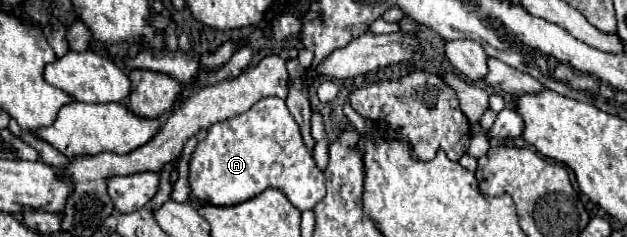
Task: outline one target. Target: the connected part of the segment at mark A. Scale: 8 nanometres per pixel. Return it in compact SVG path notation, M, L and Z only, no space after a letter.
M264 97L246 113L214 123L206 137L198 141L188 181L192 197L198 203L212 205L236 205L260 195L268 187L276 187L296 209L306 211L324 199L326 193L324 173L302 143L300 127L280 97Z

